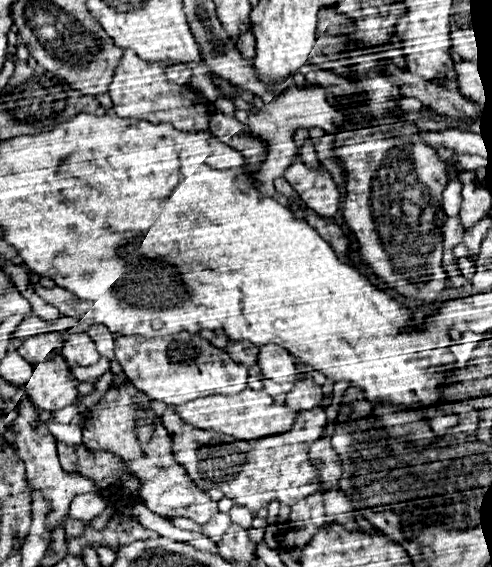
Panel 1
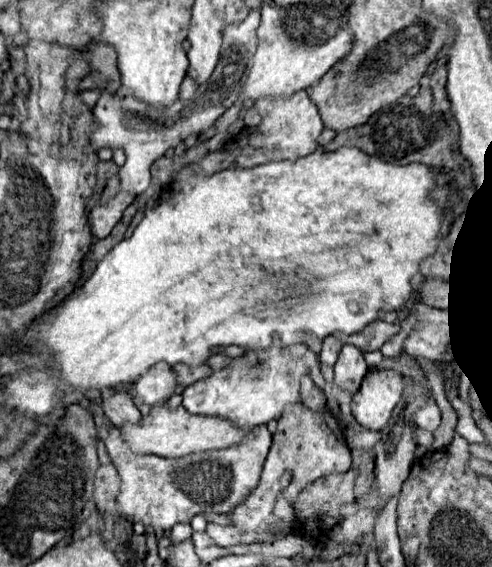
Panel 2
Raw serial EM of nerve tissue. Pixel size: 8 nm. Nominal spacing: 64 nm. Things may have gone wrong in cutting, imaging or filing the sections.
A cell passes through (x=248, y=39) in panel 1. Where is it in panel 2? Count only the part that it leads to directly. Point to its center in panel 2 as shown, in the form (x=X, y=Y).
(x=189, y=88)

